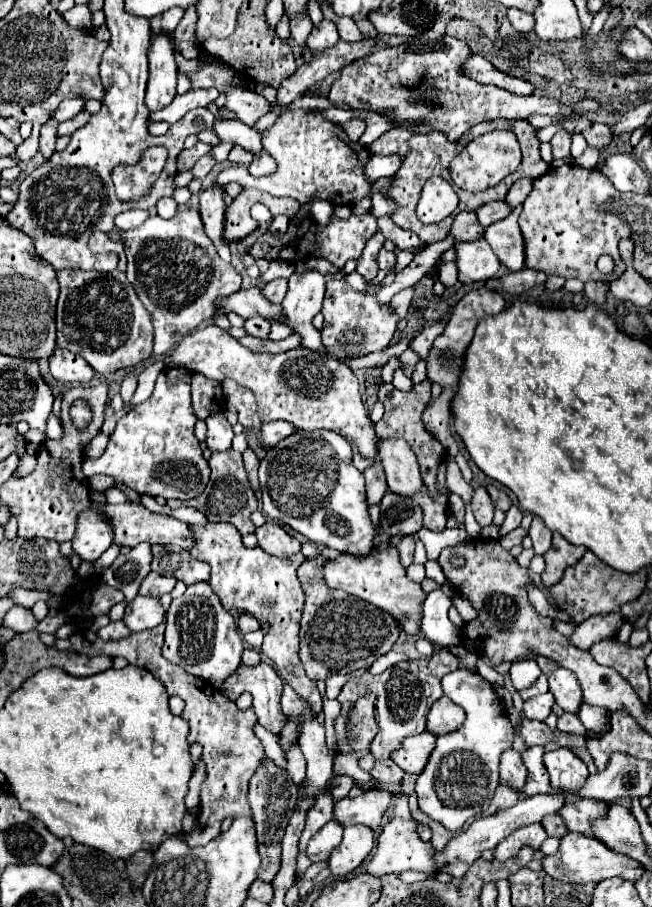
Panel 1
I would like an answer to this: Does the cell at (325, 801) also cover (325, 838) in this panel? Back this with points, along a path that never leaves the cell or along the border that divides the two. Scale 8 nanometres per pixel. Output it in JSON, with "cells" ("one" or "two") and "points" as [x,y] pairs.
{"cells":"two","points":[[312,863],[308,855],[306,855],[306,845],[308,845],[309,840],[325,824],[327,824],[329,820],[333,819]]}

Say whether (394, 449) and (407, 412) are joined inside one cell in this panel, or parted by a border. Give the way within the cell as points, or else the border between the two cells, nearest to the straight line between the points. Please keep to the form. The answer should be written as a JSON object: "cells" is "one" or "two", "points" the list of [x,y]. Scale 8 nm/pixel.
{"cells":"two","points":[[380,441],[382,441],[382,439],[405,439],[411,445],[413,452],[416,454],[417,462],[420,466],[420,471],[423,477],[424,485]]}

